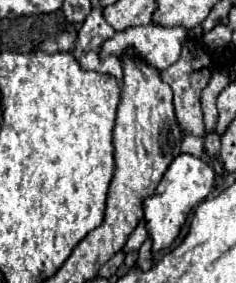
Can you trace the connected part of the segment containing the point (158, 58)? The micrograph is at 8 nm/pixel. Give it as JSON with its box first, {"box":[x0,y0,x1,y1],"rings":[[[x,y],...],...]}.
{"box":[101,23,189,71],"rings":[[[157,23],[139,25],[135,29],[115,33],[115,37],[103,45],[101,57],[111,53],[121,55],[125,47],[133,47],[141,59],[163,71],[179,59],[183,41],[187,41],[187,37],[189,29],[185,27],[163,27]]]}

